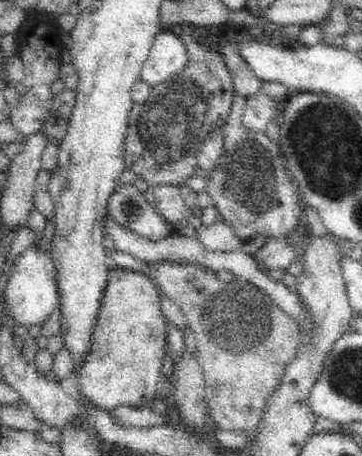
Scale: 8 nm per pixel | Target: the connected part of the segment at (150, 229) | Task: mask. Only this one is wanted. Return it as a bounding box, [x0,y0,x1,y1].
[107,182,173,241]

